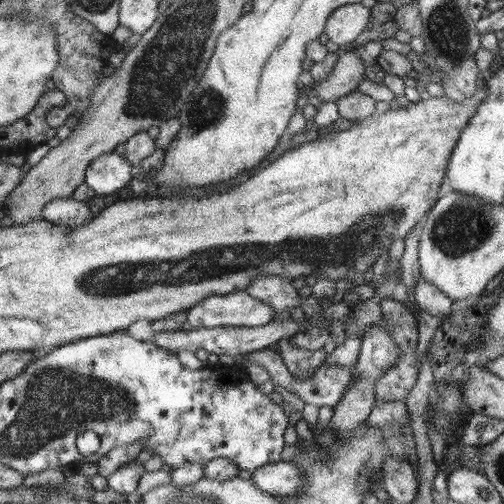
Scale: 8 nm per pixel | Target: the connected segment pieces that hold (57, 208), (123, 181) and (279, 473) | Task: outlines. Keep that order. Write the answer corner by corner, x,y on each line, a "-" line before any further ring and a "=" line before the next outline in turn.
57,198
47,204
42,218
52,221
54,224
74,228
74,226
82,226
82,224
93,220
92,214
94,212
92,212
87,201
76,198
=
107,153
94,160
88,168
86,183
100,196
116,194
119,190
127,191
127,186
134,180
134,165
125,155
=
278,461
256,468
249,479
252,485
266,495
286,497
301,494
305,481
292,462

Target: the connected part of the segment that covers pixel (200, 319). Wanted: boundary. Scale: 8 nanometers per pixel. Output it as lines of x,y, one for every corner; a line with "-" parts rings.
242,290
227,295
210,295
188,310
188,322
193,329
215,326
253,327
270,322
275,318
275,313
268,304

